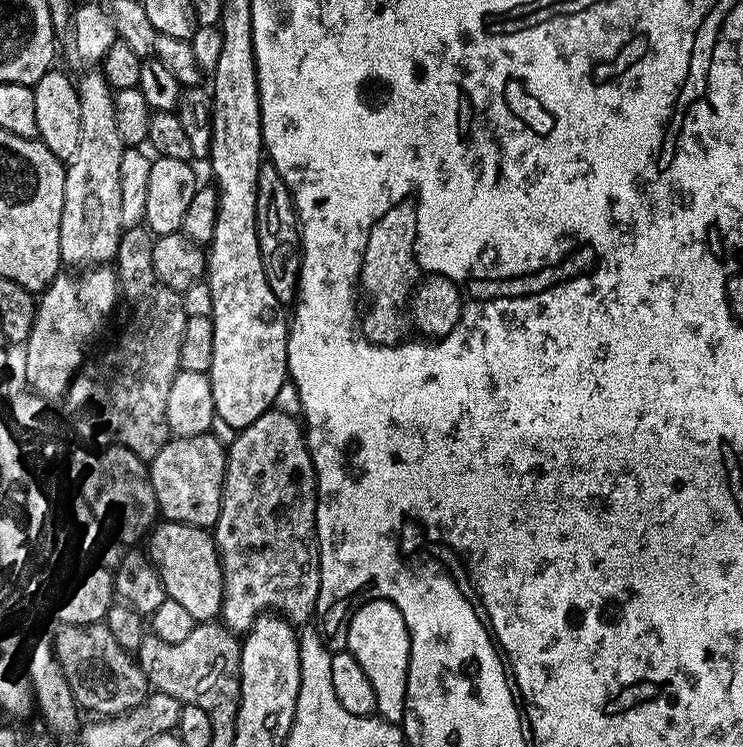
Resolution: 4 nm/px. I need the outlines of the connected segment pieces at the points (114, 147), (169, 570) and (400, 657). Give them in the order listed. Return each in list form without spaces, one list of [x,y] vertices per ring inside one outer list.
[[[88,70],[84,73],[86,73],[85,76],[82,78],[79,77],[78,80],[80,105],[82,106],[82,138],[80,139],[78,150],[72,155],[72,159],[67,161],[66,171],[64,173],[64,201],[62,202],[62,226],[60,227],[60,258],[65,265],[84,264],[80,266],[104,266],[109,262],[115,261],[116,251],[120,245],[120,236],[124,233],[126,227],[122,222],[122,186],[120,185],[120,163],[122,162],[122,154],[126,145],[124,145],[122,138],[118,134],[118,122],[116,121],[116,111],[114,110],[114,102],[116,101],[114,89],[108,84],[103,71]]]
[[[161,519],[147,537],[147,544],[147,555],[156,566],[165,597],[179,602],[197,622],[215,621],[224,601],[224,568],[220,565],[215,535],[206,528]]]
[[[372,599],[360,604],[349,615],[344,642],[375,690],[380,718],[395,725],[403,723],[408,696],[410,642],[409,628],[398,606],[386,599]]]

